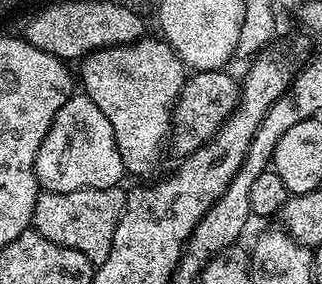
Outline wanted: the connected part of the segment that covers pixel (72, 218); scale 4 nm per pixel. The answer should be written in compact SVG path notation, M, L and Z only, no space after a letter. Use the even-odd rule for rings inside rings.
M117 185L103 190L88 188L76 192L39 193L34 209L33 229L37 230L41 238L76 252L84 252L84 256L88 256L92 263L108 260L108 252L112 252L112 238L122 211L126 209L127 191L122 189L121 185Z

